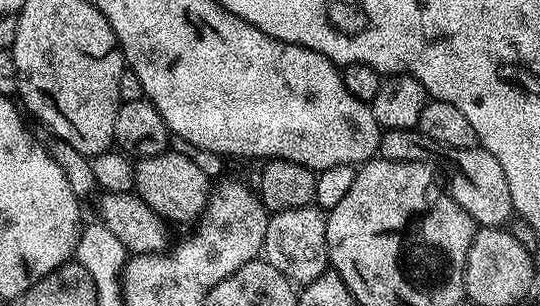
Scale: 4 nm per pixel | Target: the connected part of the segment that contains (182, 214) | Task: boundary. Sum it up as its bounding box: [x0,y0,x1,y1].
[134,149,212,224]

